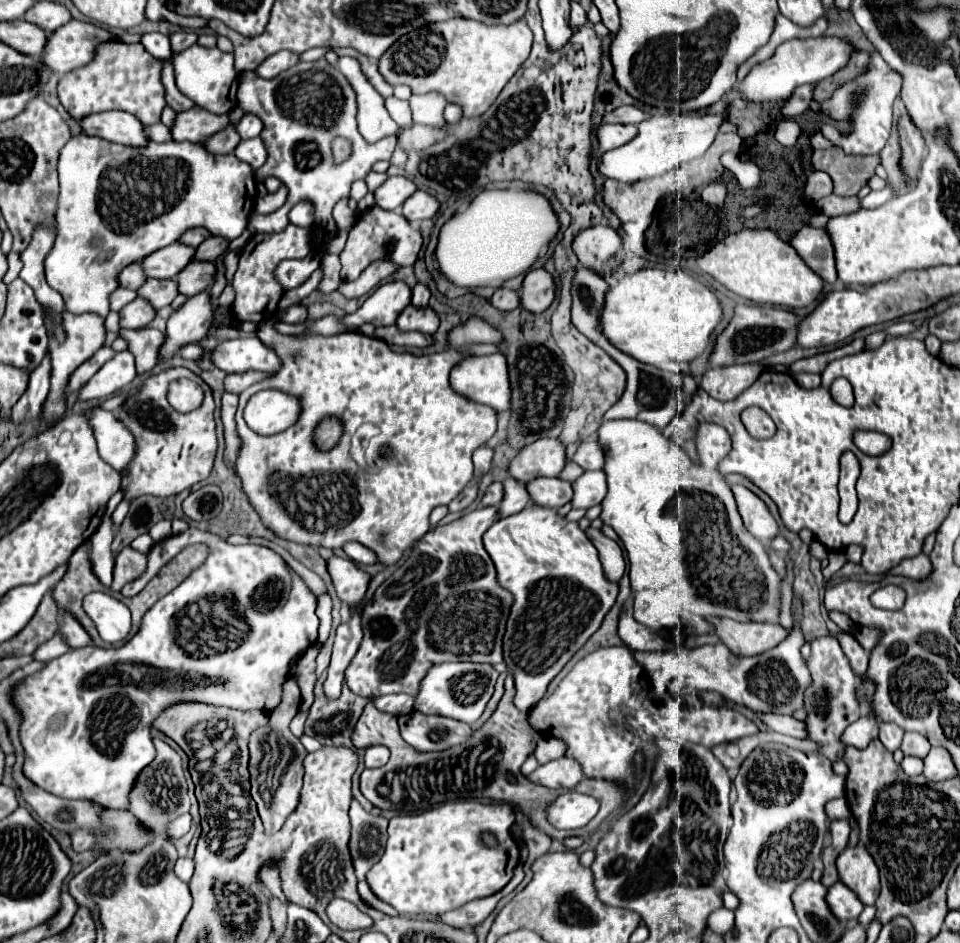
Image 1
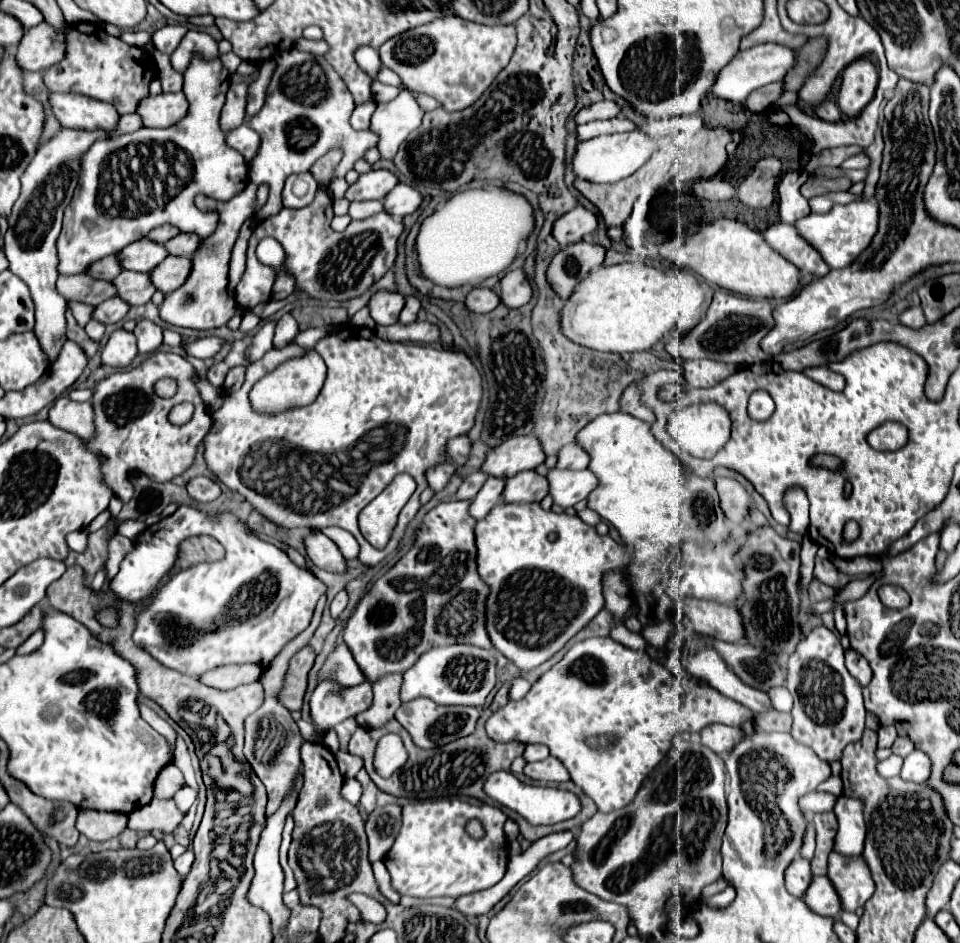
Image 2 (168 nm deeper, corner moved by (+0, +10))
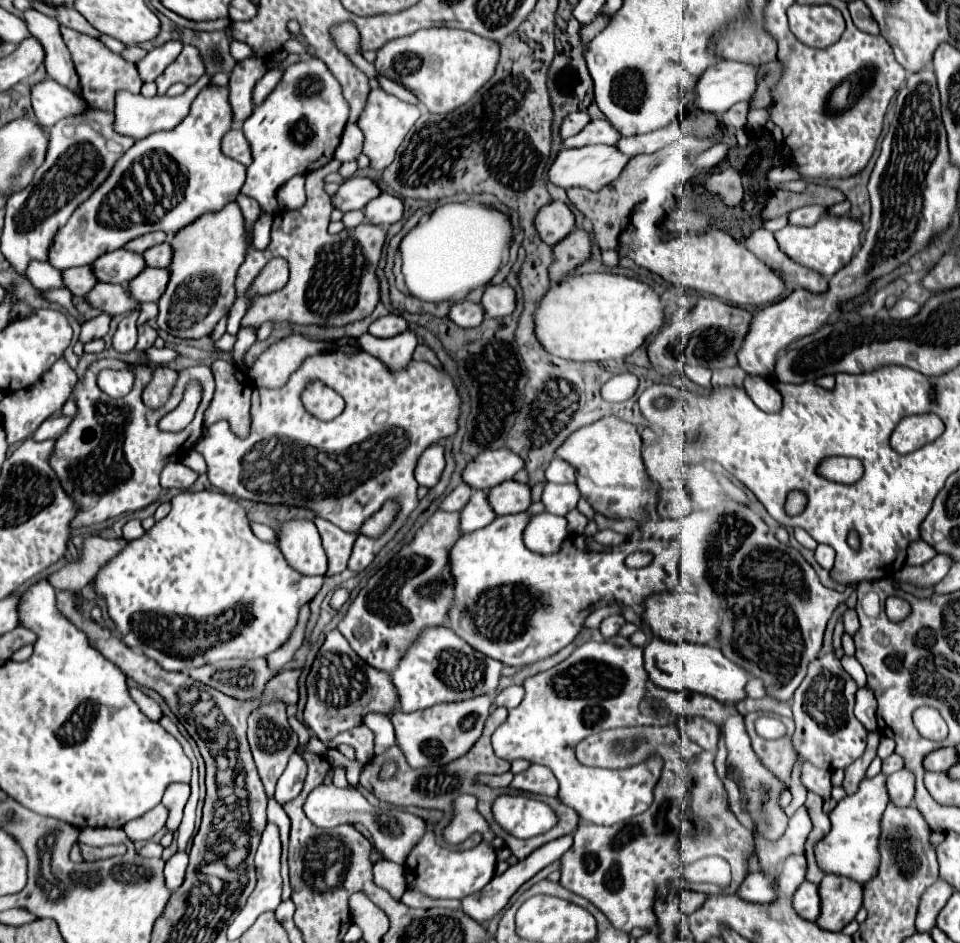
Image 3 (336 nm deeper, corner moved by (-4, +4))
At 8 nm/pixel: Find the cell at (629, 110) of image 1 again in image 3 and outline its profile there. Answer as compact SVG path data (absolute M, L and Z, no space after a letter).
M574 112L574 114L568 114L560 126L560 136L562 138L568 138L568 136L574 136L582 130L582 126L586 126L588 122L592 120L592 116L588 112Z

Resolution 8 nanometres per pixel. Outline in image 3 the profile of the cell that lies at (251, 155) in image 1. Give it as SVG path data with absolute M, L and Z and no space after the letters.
M232 128L230 132L226 132L224 140L222 140L222 152L238 162L242 162L244 166L250 166L252 162L252 154L250 154L250 144L246 142L246 136L242 134L242 130Z

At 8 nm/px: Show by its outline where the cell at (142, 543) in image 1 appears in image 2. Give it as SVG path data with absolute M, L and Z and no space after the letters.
M118 520L116 522L116 532L130 540L134 540L134 536L138 536L144 528L146 528L146 524L140 520Z

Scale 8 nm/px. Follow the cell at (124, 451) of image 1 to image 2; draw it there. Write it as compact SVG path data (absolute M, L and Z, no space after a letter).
M62 396L48 410L48 422L56 428L78 434L80 438L90 438L94 434L90 402L72 402Z

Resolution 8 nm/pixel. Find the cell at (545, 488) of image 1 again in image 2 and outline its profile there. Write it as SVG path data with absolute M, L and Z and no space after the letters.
M530 470L530 472L518 472L516 476L508 478L504 484L502 498L504 502L518 504L518 502L540 502L546 494L548 494L546 478Z

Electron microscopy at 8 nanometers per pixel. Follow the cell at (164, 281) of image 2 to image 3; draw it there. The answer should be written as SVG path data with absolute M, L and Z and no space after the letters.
M146 268L130 282L130 294L138 302L158 302L158 298L162 298L162 290L166 290L168 280L168 268Z

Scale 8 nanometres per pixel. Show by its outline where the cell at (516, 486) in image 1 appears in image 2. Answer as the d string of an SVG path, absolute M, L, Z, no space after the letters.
M488 478L482 484L480 492L470 502L470 516L472 518L482 520L496 504L502 502L502 484L504 484L504 480L494 480L494 478Z

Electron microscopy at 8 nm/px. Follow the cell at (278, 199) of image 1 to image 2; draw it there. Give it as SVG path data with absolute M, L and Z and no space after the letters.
M248 184L238 196L234 196L228 202L216 202L206 196L196 196L196 206L200 210L218 212L218 226L212 236L202 238L200 246L192 254L192 270L186 278L186 282L176 288L174 292L166 294L162 306L160 306L160 318L172 326L182 328L194 328L194 330L214 330L218 326L224 326L234 314L238 314L238 304L228 296L228 262L232 246L238 238L240 226L246 222L248 216L254 212L254 198L256 198L256 184Z

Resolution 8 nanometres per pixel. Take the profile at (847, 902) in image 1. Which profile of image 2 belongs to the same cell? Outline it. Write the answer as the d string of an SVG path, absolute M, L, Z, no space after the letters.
M812 876L812 882L810 882L808 890L804 892L802 900L806 902L806 906L812 912L816 912L820 916L834 918L840 912L840 900L826 876Z

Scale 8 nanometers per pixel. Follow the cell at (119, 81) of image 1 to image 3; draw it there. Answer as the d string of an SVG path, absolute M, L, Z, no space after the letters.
M62 28L62 38L72 54L72 62L80 80L80 92L84 96L84 100L88 102L88 106L94 106L94 110L110 110L114 112L114 94L118 90L128 90L132 94L140 94L142 88L142 78L138 74L136 64L124 60L120 54L114 54L112 50L108 50L98 38L80 34L76 30L70 28Z

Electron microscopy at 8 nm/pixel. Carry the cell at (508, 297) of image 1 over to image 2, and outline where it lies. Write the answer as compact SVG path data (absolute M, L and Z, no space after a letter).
M474 288L466 294L464 300L466 310L476 312L476 314L486 314L498 306L498 294L488 290L488 288Z

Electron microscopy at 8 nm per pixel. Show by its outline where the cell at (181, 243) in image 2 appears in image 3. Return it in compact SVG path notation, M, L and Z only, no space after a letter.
M162 242L158 246L148 248L142 256L144 256L146 264L152 266L152 268L168 268L170 266L170 258L174 256L174 252L170 250L168 242Z

